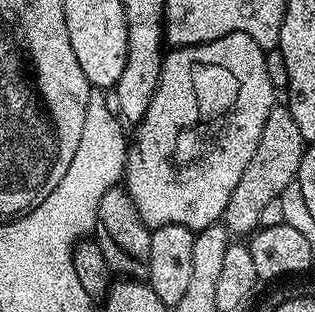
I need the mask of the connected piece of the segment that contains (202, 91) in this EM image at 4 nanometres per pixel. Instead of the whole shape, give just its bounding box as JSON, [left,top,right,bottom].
[123,32,275,230]

